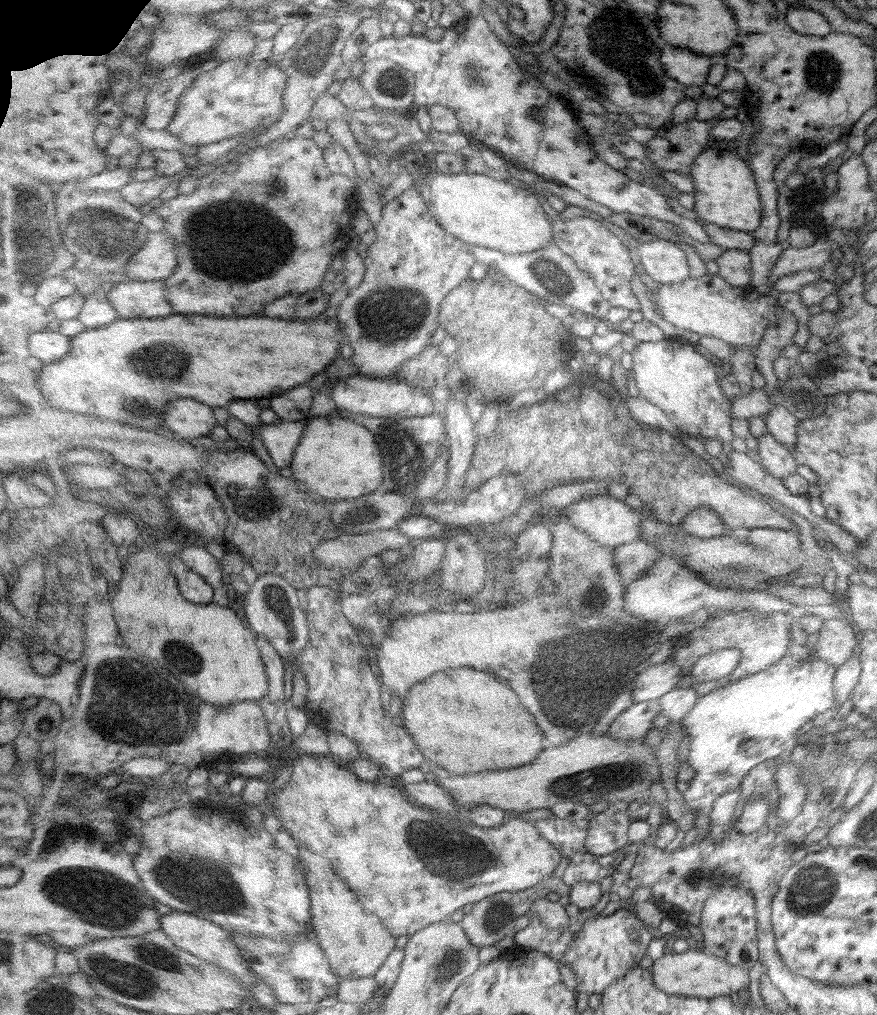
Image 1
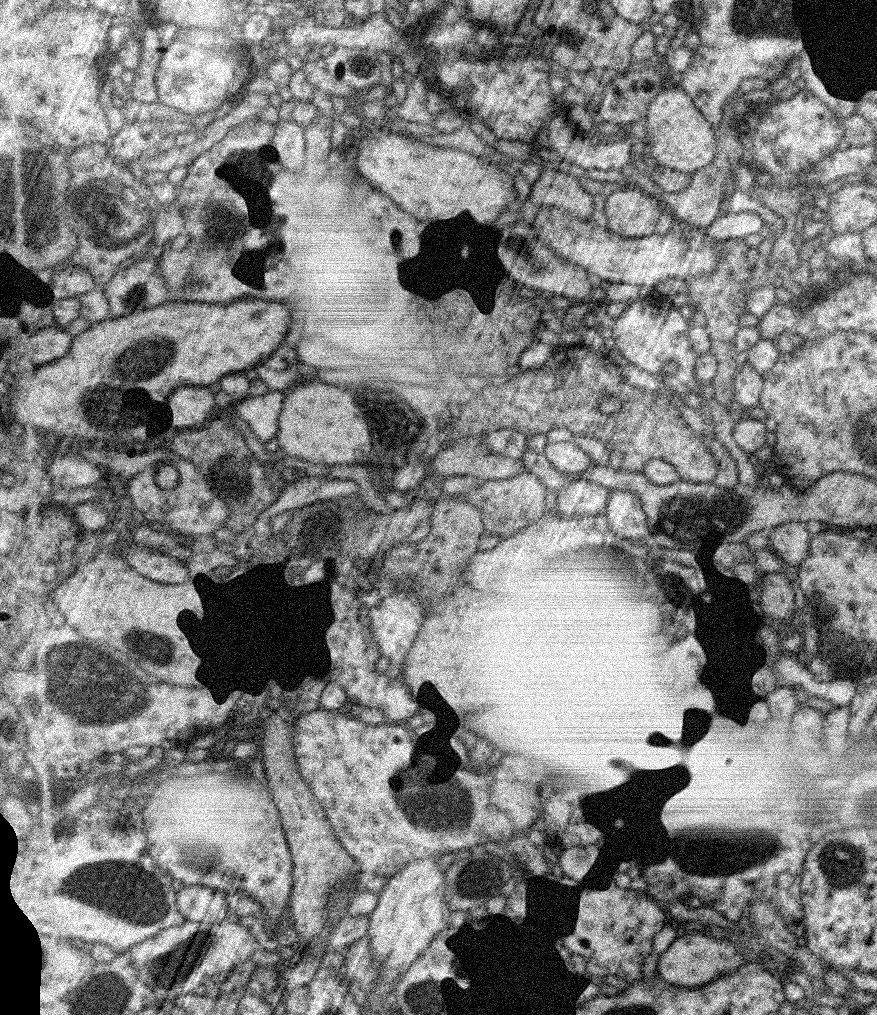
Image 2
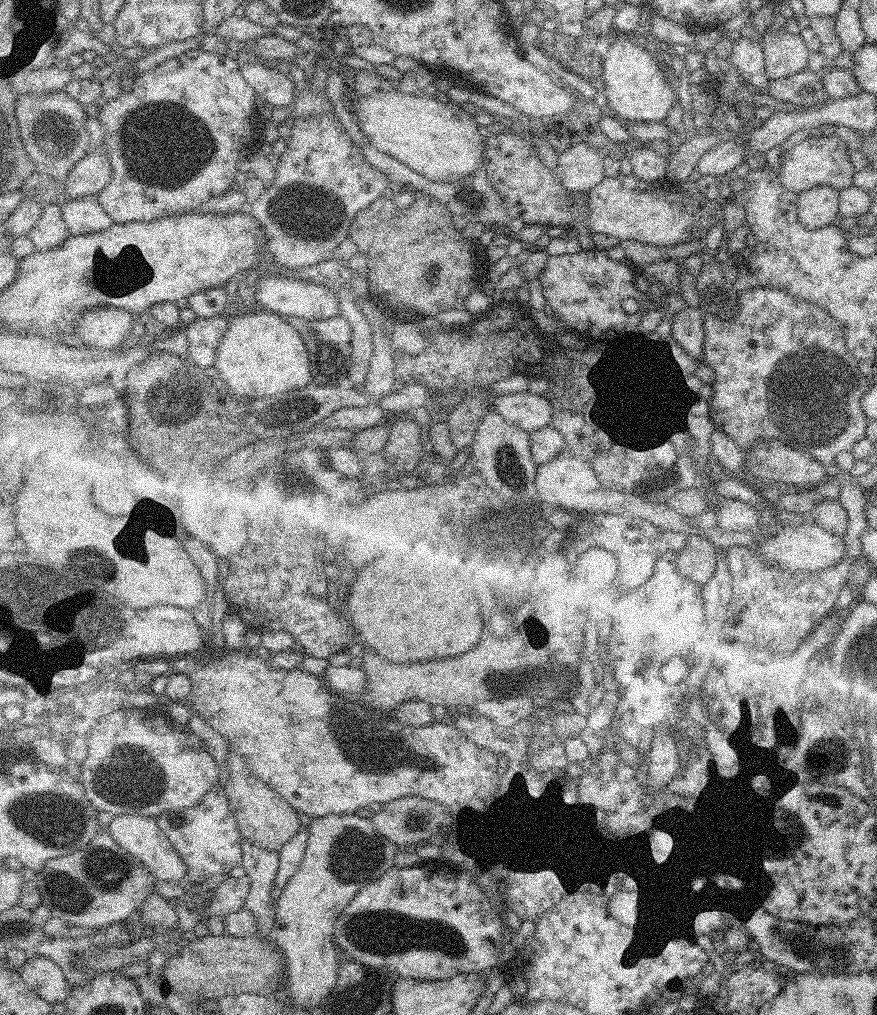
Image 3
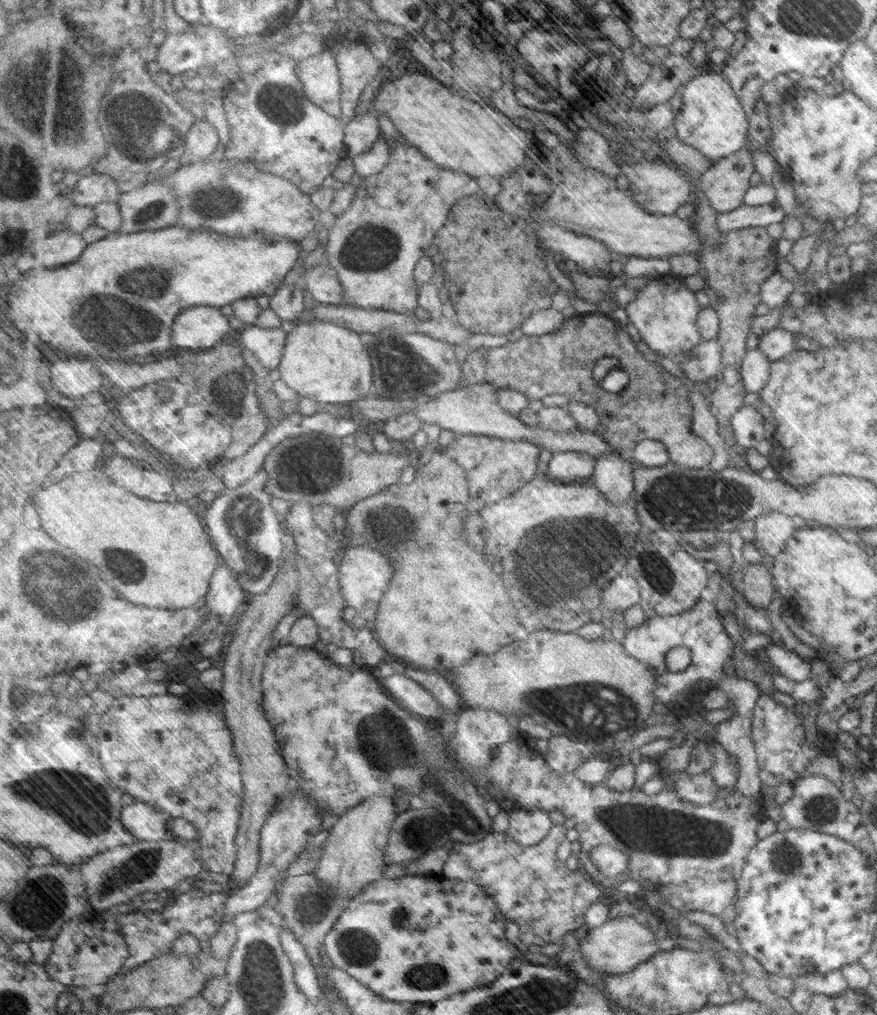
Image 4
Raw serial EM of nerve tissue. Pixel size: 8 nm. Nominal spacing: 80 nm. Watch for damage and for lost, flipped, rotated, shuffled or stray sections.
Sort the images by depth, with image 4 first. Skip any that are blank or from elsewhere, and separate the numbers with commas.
4, 2, 1, 3

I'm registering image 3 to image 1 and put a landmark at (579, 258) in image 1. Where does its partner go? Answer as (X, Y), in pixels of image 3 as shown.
(499, 175)

